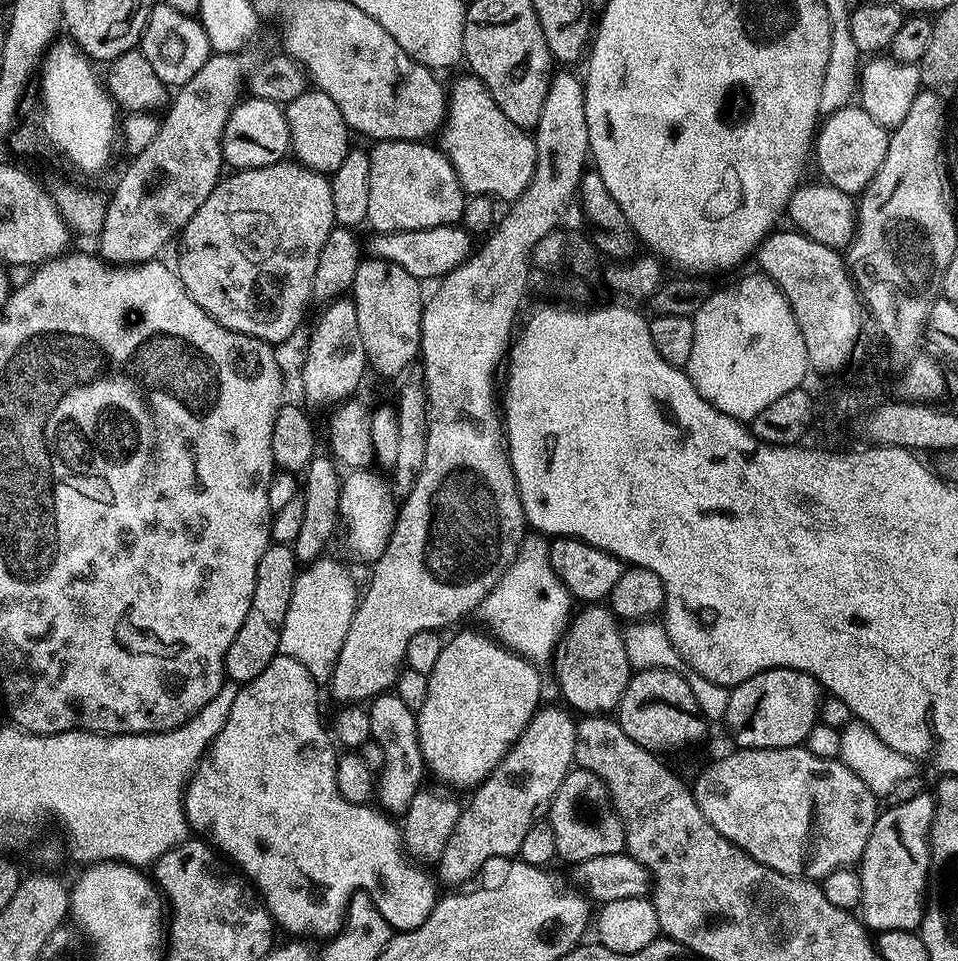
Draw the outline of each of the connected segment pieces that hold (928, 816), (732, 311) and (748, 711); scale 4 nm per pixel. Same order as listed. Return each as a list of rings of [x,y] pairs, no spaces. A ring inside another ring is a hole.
[[[923,791],[910,798],[910,802],[885,807],[885,812],[883,809],[877,815],[858,865],[862,882],[858,912],[873,933],[916,930],[924,920],[930,879],[930,837],[936,806],[935,799]]]
[[[755,275],[744,276],[729,288],[717,287],[712,296],[706,298],[702,310],[692,317],[694,346],[690,349],[690,362],[686,369],[698,394],[702,394],[710,406],[741,422],[751,422],[766,410],[766,406],[770,406],[770,402],[801,387],[805,383],[804,375],[810,372],[806,342],[802,342],[802,330],[798,330],[798,322],[794,322],[790,302],[786,302],[782,290],[778,290],[776,283],[767,276]]]
[[[775,668],[754,674],[754,678],[746,678],[746,682],[737,684],[728,694],[728,705],[723,723],[728,724],[728,732],[737,741],[735,742],[742,748],[798,748],[807,741],[810,730],[820,719],[820,707],[822,705],[822,689],[819,680],[814,679],[810,674],[802,674],[802,670],[790,670],[789,668]]]

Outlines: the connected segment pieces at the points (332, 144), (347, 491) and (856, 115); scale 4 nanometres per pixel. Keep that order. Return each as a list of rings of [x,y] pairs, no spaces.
[[[319,90],[304,92],[284,108],[284,117],[290,134],[290,152],[299,163],[325,174],[332,174],[342,166],[350,149],[350,129],[346,118],[342,118],[342,110],[338,110],[330,94]]]
[[[352,470],[340,482],[340,524],[348,552],[365,566],[371,565],[386,550],[388,536],[396,524],[397,501],[387,483],[382,484],[372,470]]]
[[[849,106],[829,112],[823,117],[814,141],[814,164],[820,167],[825,181],[840,191],[859,194],[882,166],[888,149],[889,129],[884,128],[866,110],[859,106]]]

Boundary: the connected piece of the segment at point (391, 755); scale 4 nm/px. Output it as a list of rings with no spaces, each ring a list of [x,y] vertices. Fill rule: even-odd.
[[[381,694],[367,705],[370,718],[370,730],[372,739],[382,746],[382,752],[386,754],[384,768],[378,774],[378,800],[379,805],[391,813],[400,814],[407,808],[410,798],[414,798],[416,792],[421,791],[426,774],[426,765],[422,746],[418,738],[418,726],[416,725],[416,713],[410,710],[394,694]]]

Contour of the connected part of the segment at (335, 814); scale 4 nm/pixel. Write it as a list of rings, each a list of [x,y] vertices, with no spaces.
[[[278,654],[258,678],[235,689],[236,697],[220,733],[213,735],[212,744],[184,789],[184,813],[189,829],[207,837],[252,881],[273,921],[288,932],[310,932],[314,936],[339,932],[348,901],[361,890],[372,899],[391,928],[396,932],[412,932],[434,910],[437,881],[432,881],[420,869],[423,867],[410,859],[401,825],[397,821],[395,824],[387,811],[346,802],[338,794],[338,752],[332,749],[334,740],[329,729],[327,732],[320,721],[316,688],[317,681],[300,660]]]

